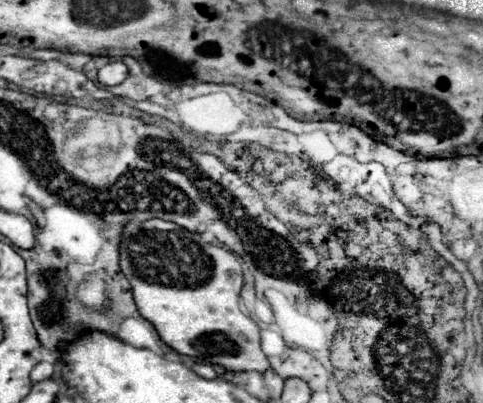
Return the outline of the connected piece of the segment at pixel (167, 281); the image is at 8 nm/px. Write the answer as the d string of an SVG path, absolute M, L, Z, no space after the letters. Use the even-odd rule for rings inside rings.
M147 220L137 224L127 224L121 240L121 270L133 286L133 298L137 310L145 320L149 320L159 332L161 340L179 354L201 358L209 364L219 364L225 370L243 372L267 372L269 360L261 350L259 326L241 312L239 292L243 286L243 272L237 254L227 248L213 246L205 242L199 234L179 228L165 220Z

